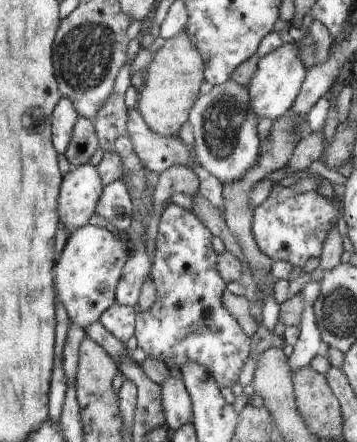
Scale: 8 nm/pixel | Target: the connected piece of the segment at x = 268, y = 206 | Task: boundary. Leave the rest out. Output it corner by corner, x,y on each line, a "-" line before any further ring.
275,182
270,196
253,212
252,235
261,252
273,262
283,260
294,267
304,268
309,258
321,254
321,242
325,240
323,234
337,216
339,208
333,204
333,200
327,200
319,192
297,193
292,187
283,187

